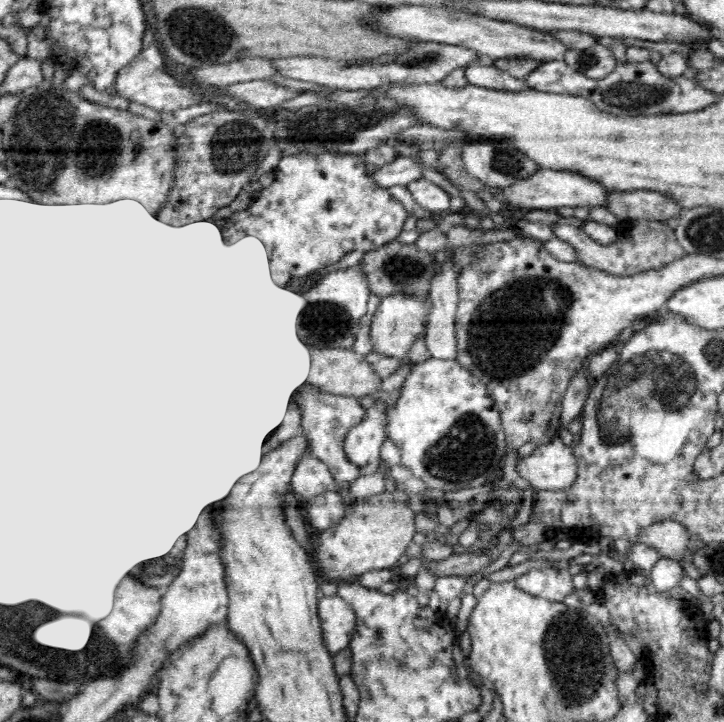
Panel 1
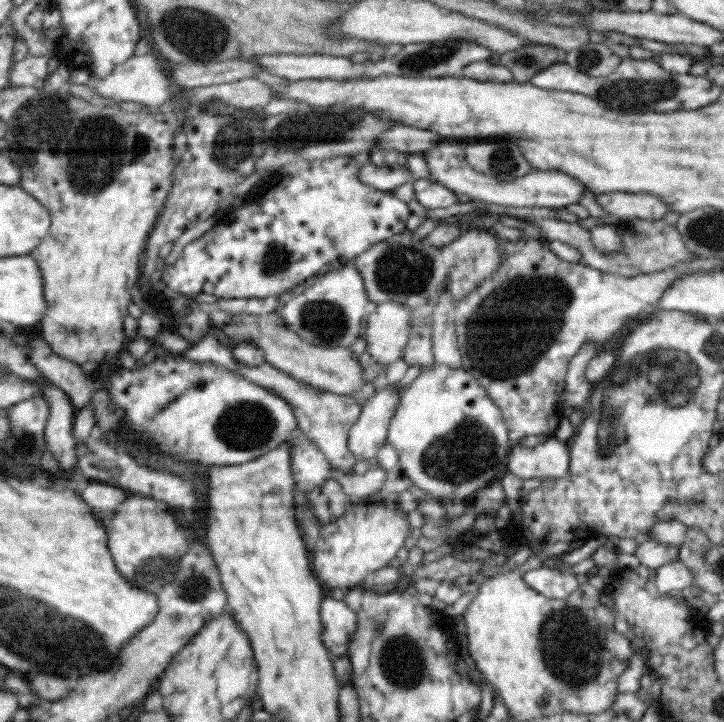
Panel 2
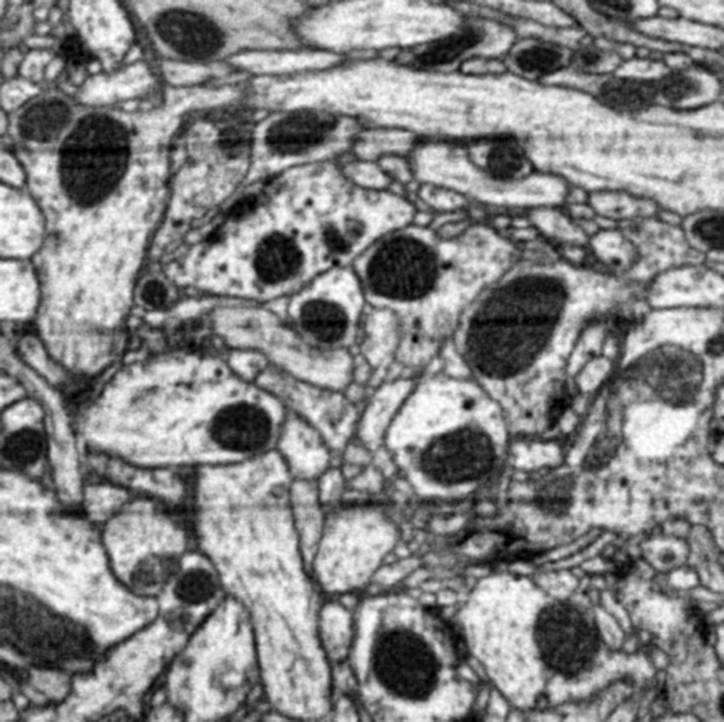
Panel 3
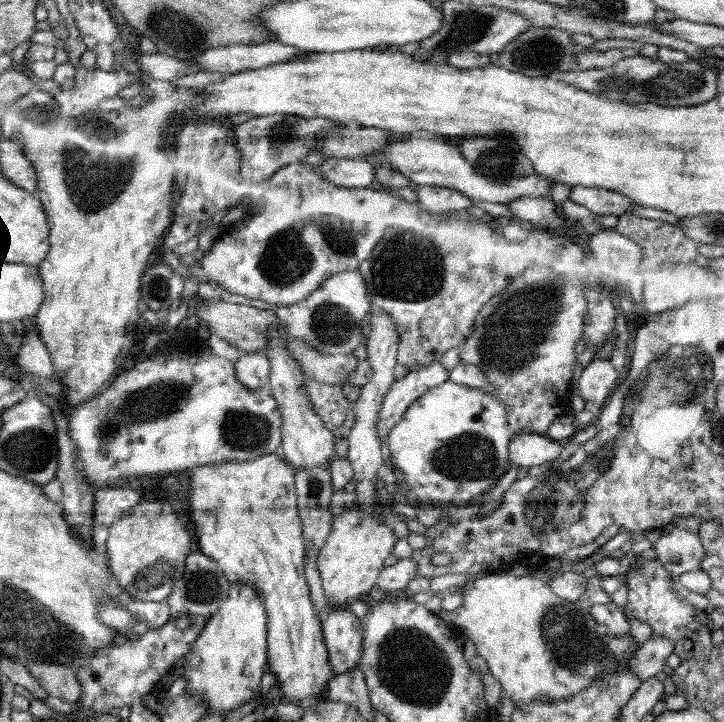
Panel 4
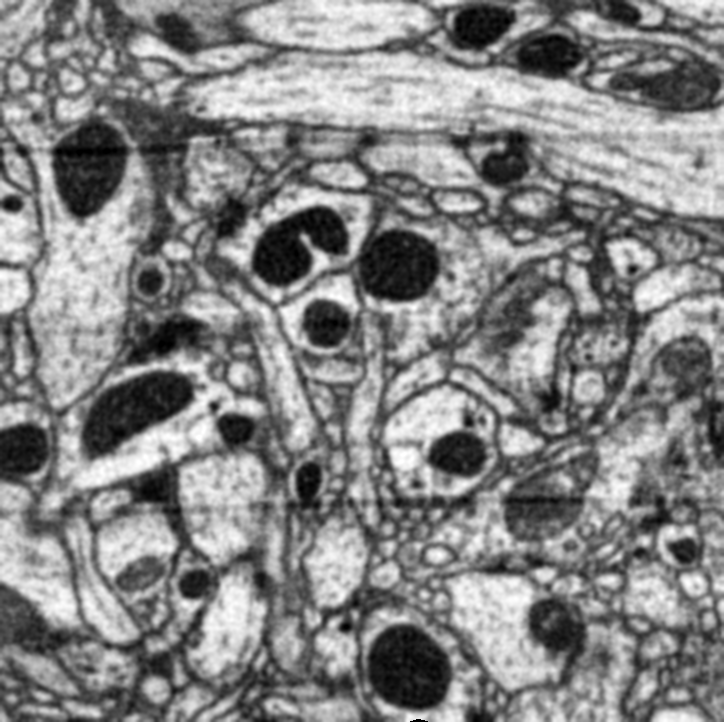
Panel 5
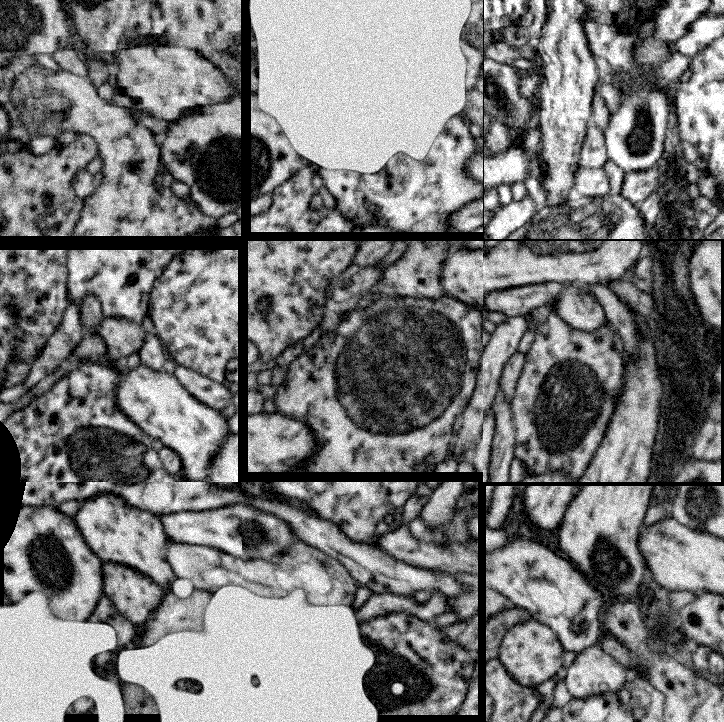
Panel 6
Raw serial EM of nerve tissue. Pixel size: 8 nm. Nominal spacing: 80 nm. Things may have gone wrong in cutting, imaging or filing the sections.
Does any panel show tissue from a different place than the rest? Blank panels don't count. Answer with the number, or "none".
6

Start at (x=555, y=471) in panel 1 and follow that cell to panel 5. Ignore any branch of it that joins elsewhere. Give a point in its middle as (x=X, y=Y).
(x=514, y=441)

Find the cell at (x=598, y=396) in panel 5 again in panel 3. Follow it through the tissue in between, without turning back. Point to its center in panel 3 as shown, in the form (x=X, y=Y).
(x=595, y=374)

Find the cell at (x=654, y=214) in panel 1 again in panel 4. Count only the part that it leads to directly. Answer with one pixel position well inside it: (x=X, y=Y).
(x=603, y=202)

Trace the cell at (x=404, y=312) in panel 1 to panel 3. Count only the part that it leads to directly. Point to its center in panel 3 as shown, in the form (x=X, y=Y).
(x=382, y=342)

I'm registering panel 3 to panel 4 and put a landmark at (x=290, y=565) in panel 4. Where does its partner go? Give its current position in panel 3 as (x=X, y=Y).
(x=283, y=563)

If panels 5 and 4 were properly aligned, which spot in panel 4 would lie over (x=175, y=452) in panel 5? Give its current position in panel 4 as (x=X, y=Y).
(x=182, y=454)

